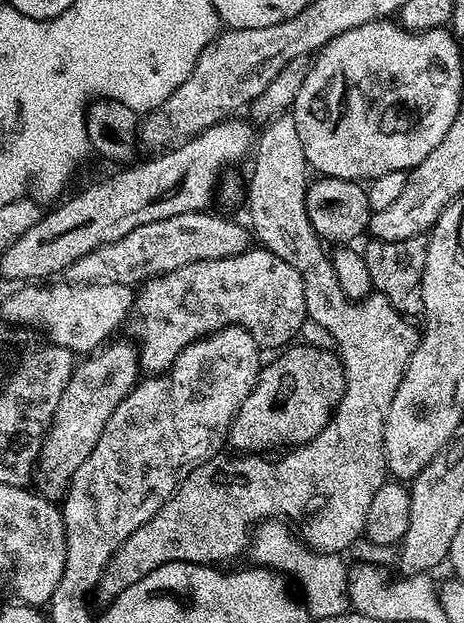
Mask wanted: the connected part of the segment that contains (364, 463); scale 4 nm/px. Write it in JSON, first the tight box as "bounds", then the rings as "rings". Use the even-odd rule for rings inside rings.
{"bounds":[133,114,420,566],"rings":[[[291,114],[277,116],[273,120],[266,121],[264,128],[267,129],[265,129],[260,136],[258,133],[257,143],[253,148],[255,169],[251,172],[251,185],[245,188],[245,196],[247,192],[247,208],[251,211],[249,228],[253,233],[254,239],[258,241],[262,247],[273,254],[277,254],[277,258],[289,262],[289,266],[293,266],[301,274],[303,293],[305,294],[305,306],[307,307],[307,320],[311,322],[316,320],[316,322],[335,339],[336,346],[334,345],[334,347],[337,349],[339,361],[343,364],[343,373],[345,374],[345,382],[347,385],[343,391],[343,397],[339,400],[339,405],[335,407],[331,421],[327,423],[309,443],[292,447],[290,451],[286,453],[288,456],[283,460],[277,461],[276,464],[270,464],[269,461],[262,460],[264,457],[259,454],[235,454],[232,455],[232,460],[227,456],[221,457],[220,460],[218,460],[218,458],[207,460],[204,464],[196,466],[188,476],[184,476],[179,482],[175,495],[160,506],[157,510],[157,514],[153,514],[153,518],[149,518],[149,522],[145,522],[140,528],[133,530],[133,534],[149,534],[149,536],[153,536],[155,554],[161,556],[161,560],[164,560],[166,564],[184,560],[186,564],[205,564],[208,566],[222,565],[222,560],[231,560],[234,556],[239,556],[242,552],[244,555],[244,553],[248,551],[253,529],[260,521],[271,522],[276,518],[286,518],[288,521],[291,521],[299,520],[302,516],[304,520],[303,536],[301,532],[302,543],[306,544],[312,552],[343,554],[343,551],[345,551],[355,539],[360,539],[360,537],[364,535],[366,514],[369,510],[369,504],[378,488],[384,484],[385,473],[388,469],[386,454],[383,451],[383,428],[387,415],[389,414],[389,406],[393,402],[393,398],[401,386],[405,370],[409,366],[412,354],[415,353],[415,347],[419,344],[420,333],[417,331],[417,328],[414,328],[405,317],[399,316],[398,310],[400,309],[392,303],[390,298],[380,294],[370,294],[363,300],[353,301],[349,300],[346,294],[342,292],[341,286],[338,285],[337,274],[334,273],[334,266],[331,265],[331,257],[326,251],[323,253],[323,247],[325,247],[324,241],[316,236],[315,227],[313,227],[311,220],[307,217],[307,189],[309,187],[309,175],[307,176],[307,172],[309,173],[309,165],[305,158],[305,150],[301,146],[301,134],[297,134],[297,122],[295,121],[295,117]]]}

